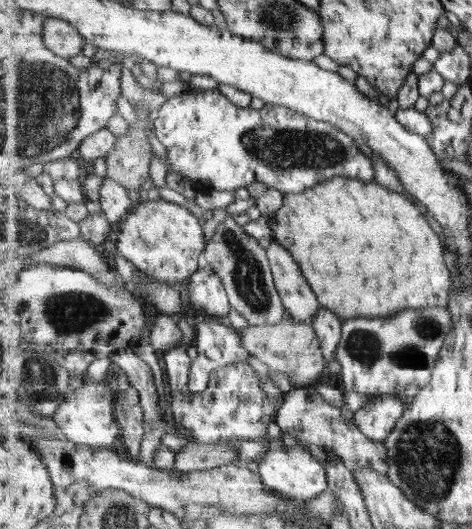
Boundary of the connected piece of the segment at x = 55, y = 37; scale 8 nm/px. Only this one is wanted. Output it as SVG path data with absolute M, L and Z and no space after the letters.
M48 17L43 34L46 47L66 59L80 55L84 45L88 43L78 28L65 19Z

